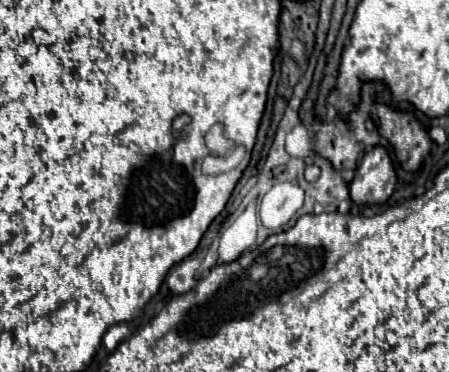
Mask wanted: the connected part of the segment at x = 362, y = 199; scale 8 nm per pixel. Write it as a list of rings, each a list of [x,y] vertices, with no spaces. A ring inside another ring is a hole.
[[[373,147],[357,167],[349,185],[349,195],[357,205],[385,203],[391,197],[395,183],[397,179],[389,153],[383,147]]]

